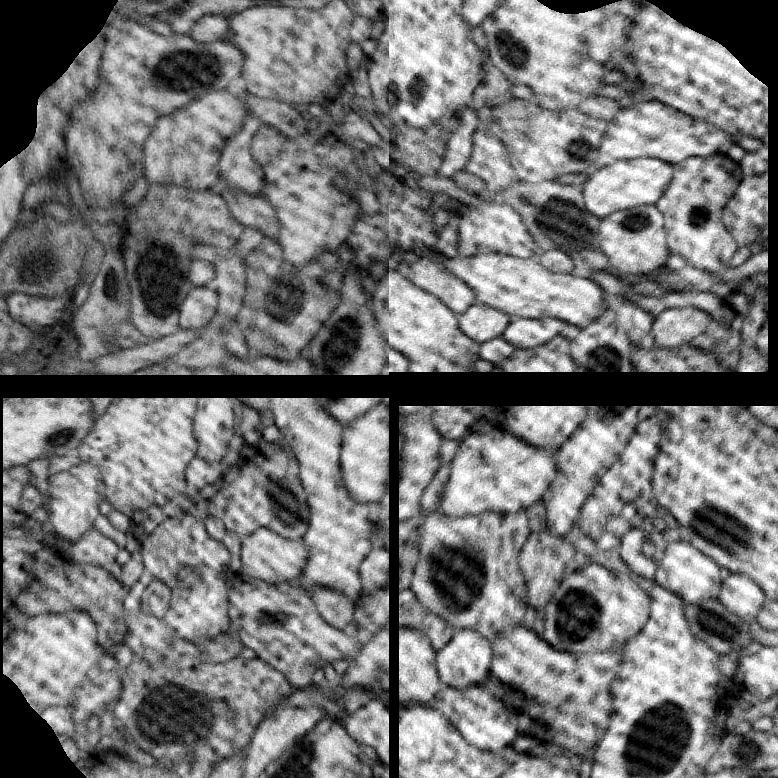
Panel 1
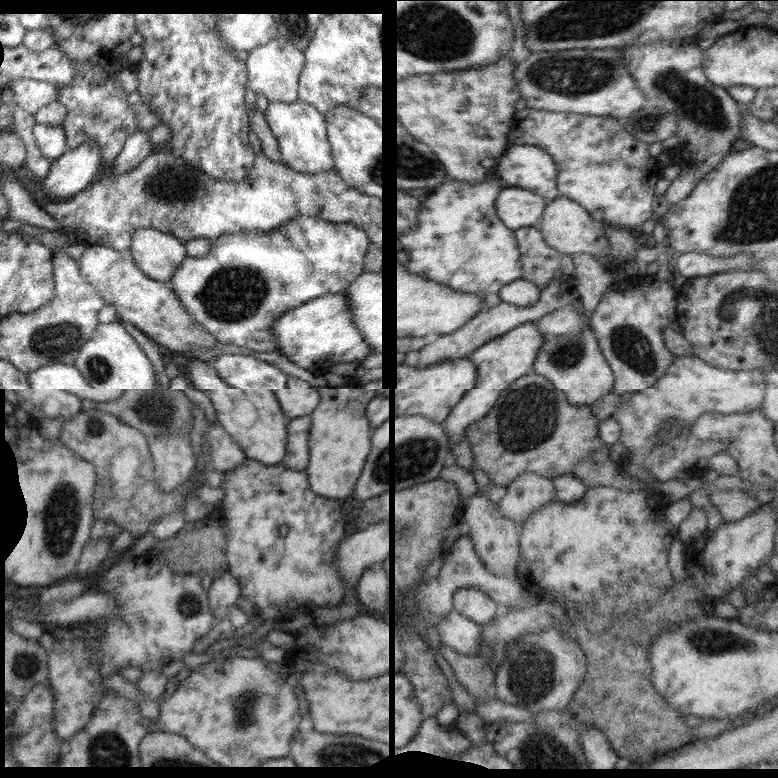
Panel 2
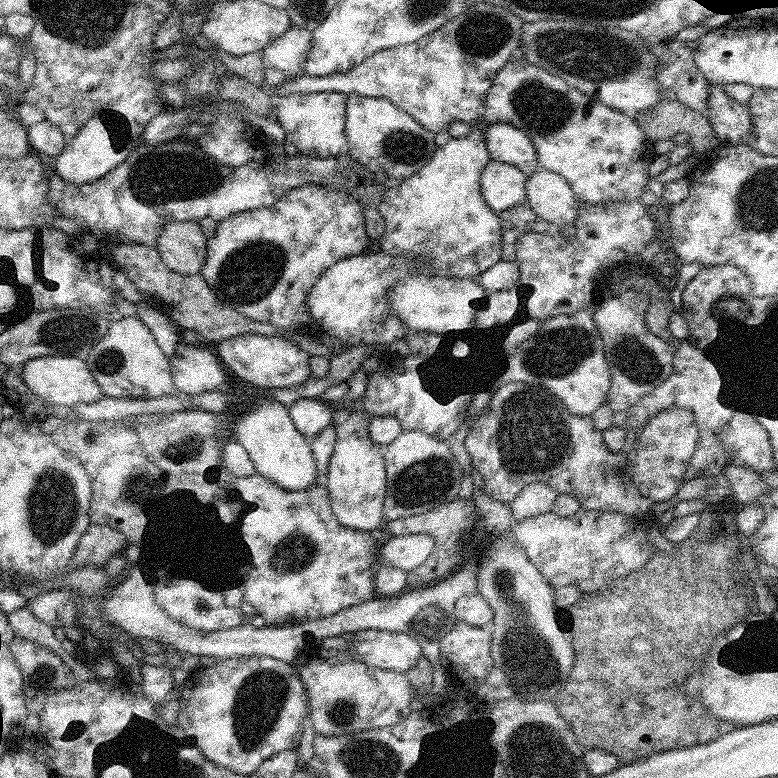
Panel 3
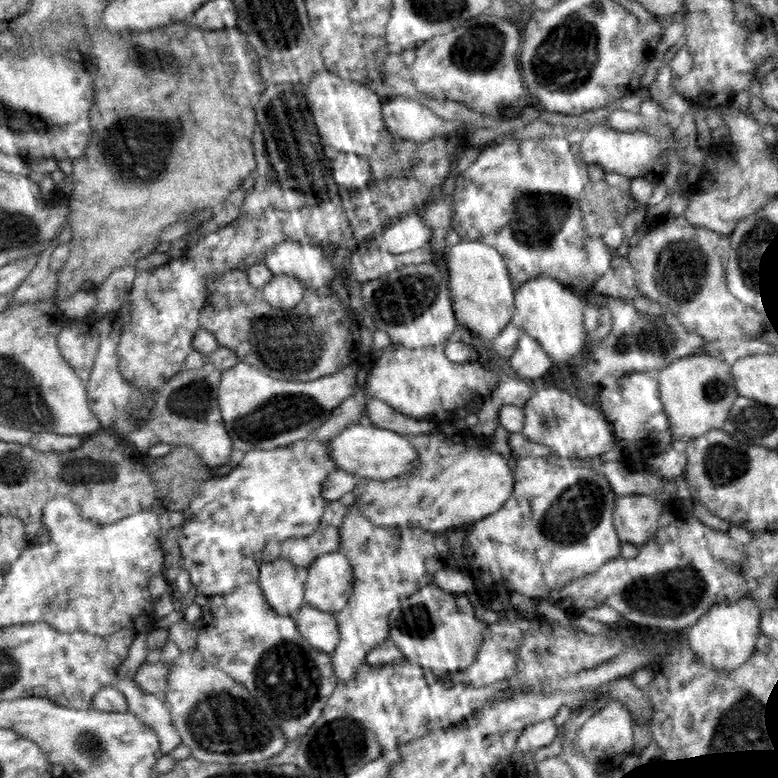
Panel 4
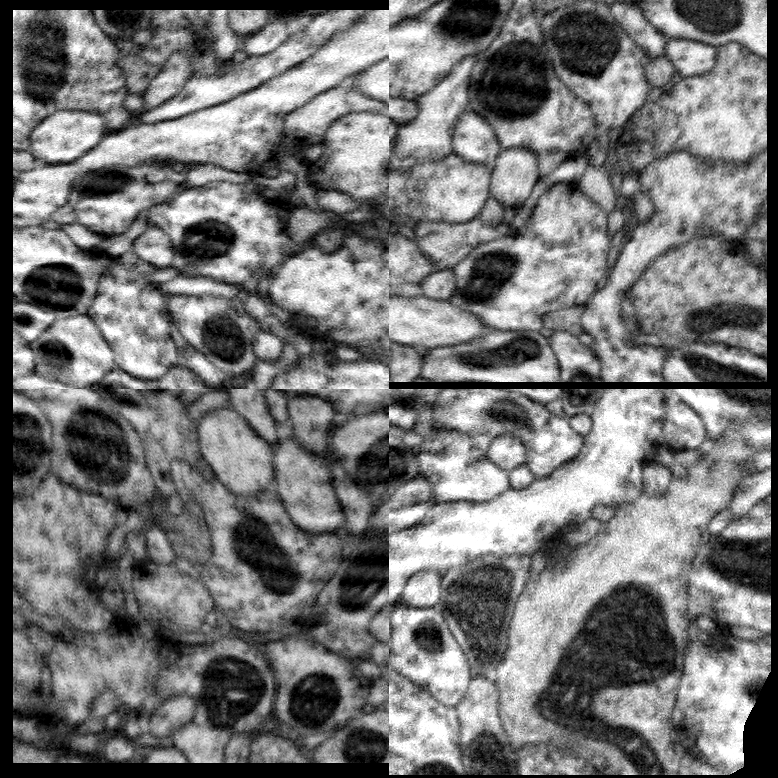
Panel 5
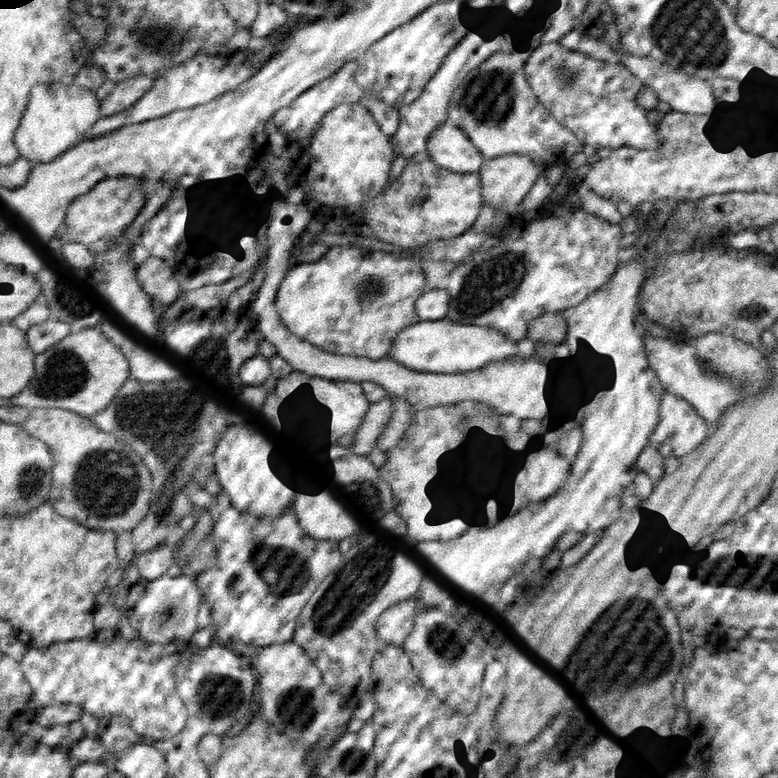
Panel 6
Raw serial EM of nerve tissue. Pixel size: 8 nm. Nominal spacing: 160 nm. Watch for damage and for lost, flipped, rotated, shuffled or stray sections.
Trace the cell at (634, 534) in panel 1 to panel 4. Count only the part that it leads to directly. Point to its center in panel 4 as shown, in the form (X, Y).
(497, 659)

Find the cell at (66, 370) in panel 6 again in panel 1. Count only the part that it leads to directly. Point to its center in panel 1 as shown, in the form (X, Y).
(632, 237)

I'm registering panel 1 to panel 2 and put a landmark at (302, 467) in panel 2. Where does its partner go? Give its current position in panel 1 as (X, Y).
(413, 271)

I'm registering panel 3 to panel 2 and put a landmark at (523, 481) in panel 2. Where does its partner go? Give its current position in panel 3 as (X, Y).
(532, 501)

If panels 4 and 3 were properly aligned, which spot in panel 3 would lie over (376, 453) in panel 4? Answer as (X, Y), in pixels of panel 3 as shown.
(457, 308)

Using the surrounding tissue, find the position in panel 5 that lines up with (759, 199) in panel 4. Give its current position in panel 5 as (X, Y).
(27, 518)

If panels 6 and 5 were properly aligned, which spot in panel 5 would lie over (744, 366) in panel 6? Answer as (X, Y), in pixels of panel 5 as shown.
(733, 364)

